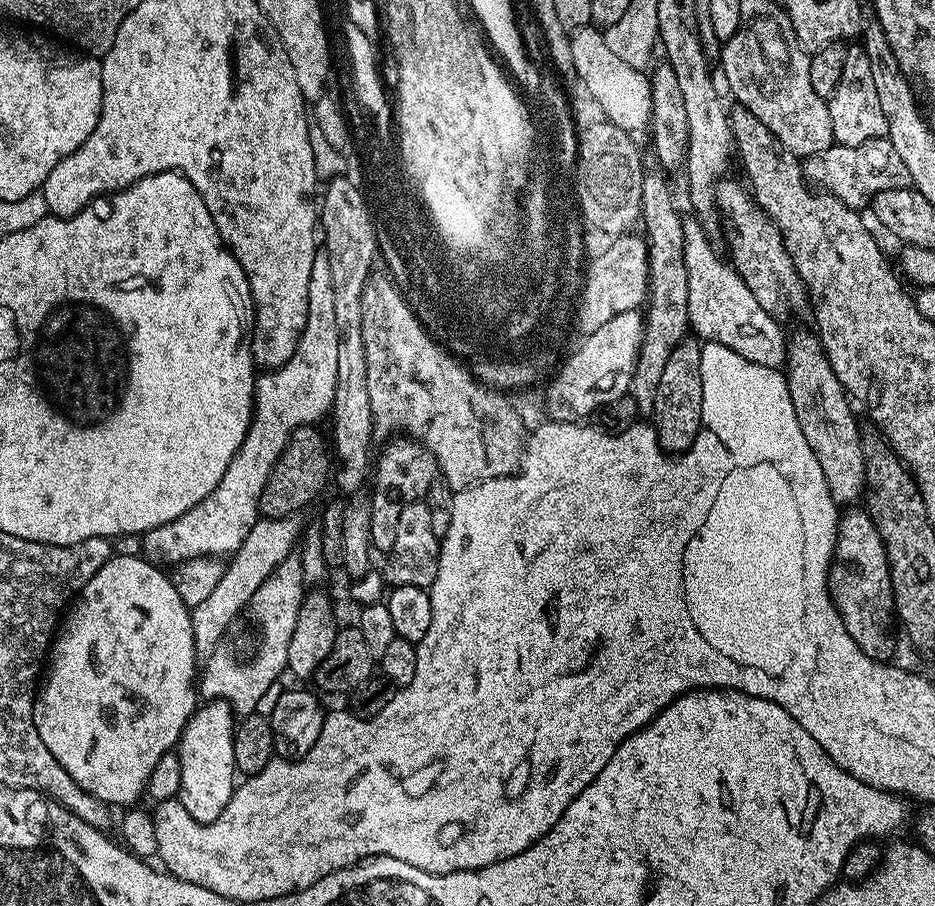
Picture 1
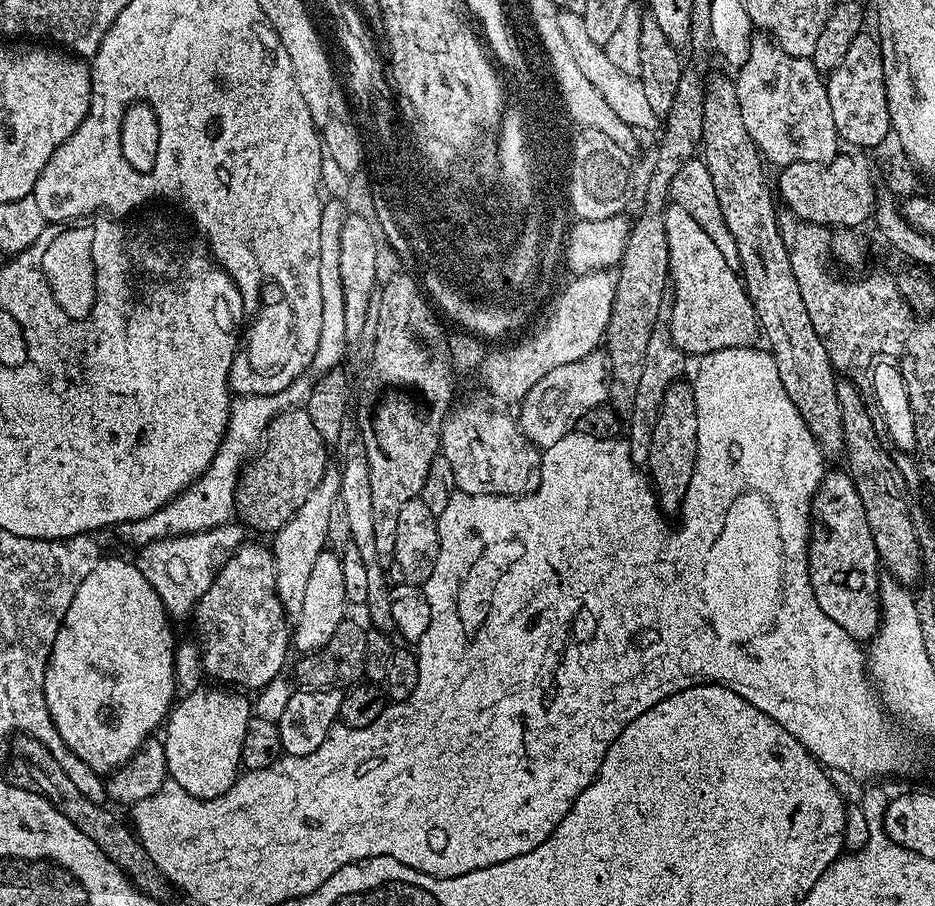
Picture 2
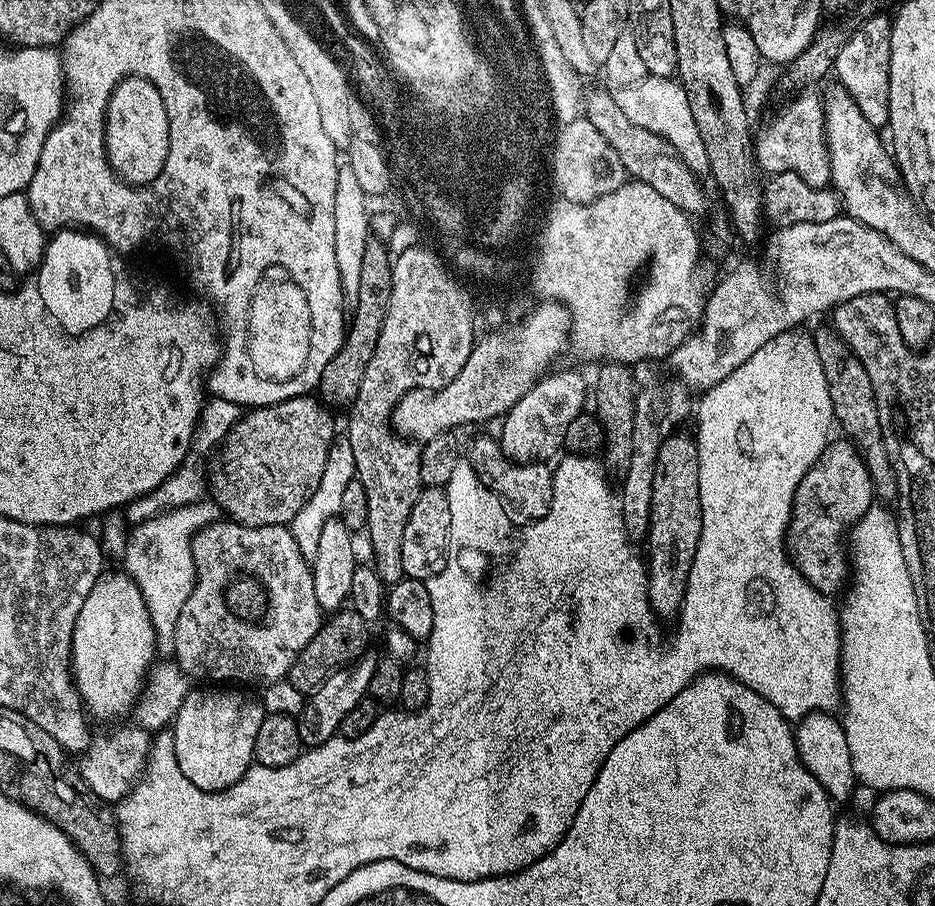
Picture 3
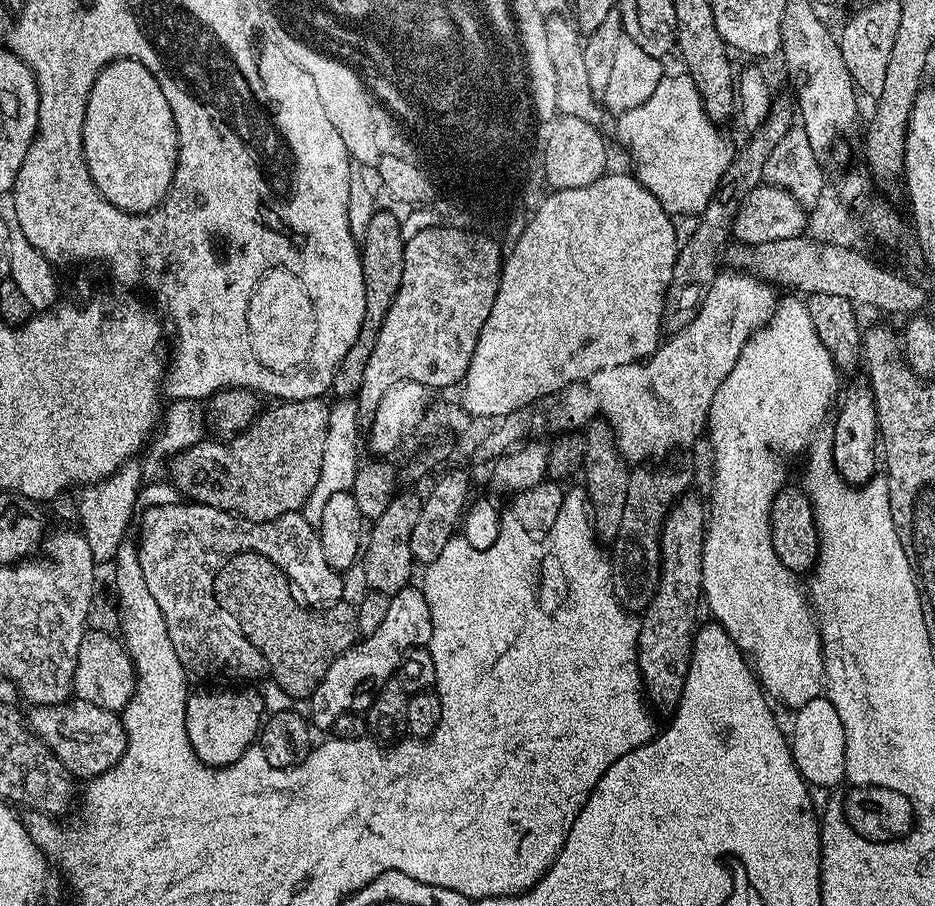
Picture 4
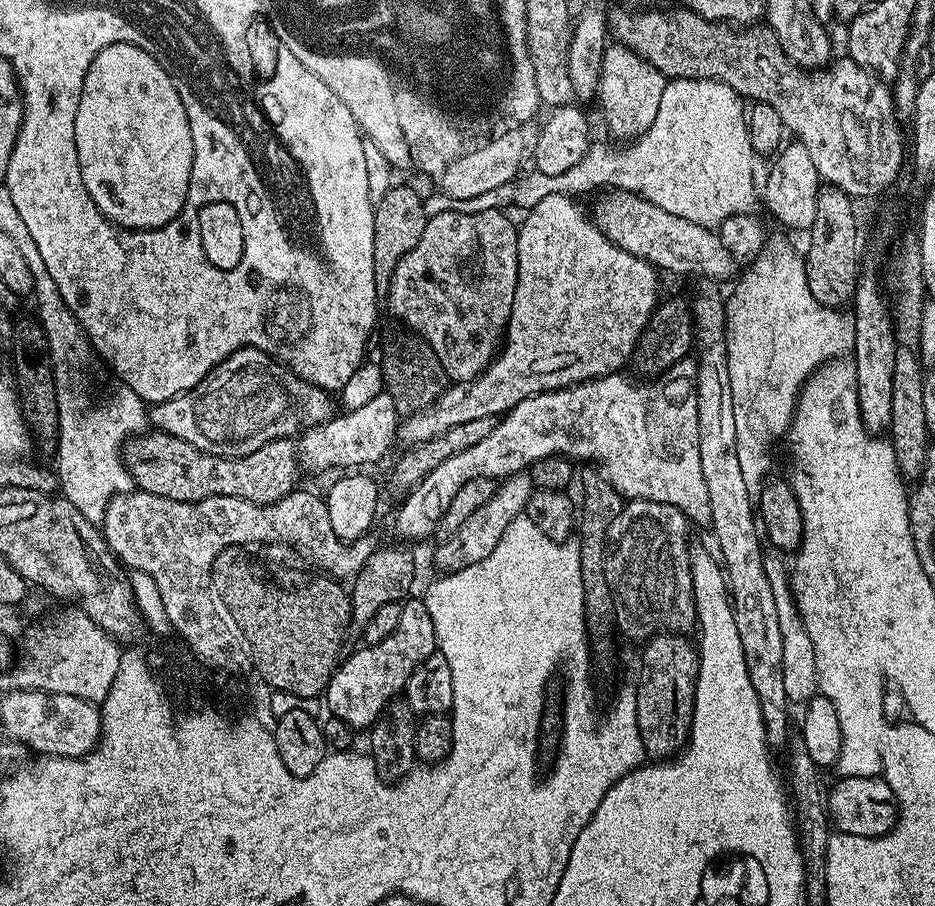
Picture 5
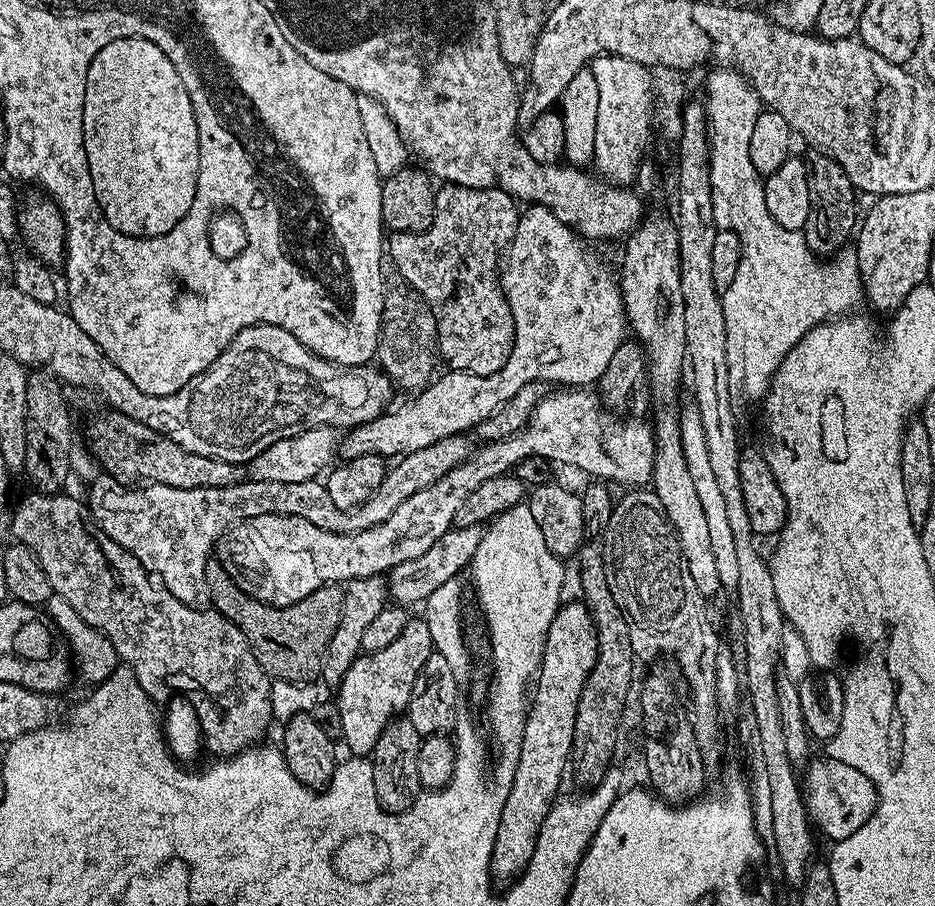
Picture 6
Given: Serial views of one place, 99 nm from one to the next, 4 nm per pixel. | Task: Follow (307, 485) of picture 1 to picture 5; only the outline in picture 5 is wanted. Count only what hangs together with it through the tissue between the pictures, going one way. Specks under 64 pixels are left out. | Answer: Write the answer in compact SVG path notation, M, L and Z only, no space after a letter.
M148 430L128 440L123 448L123 460L139 491L158 494L158 498L170 498L174 502L229 496L255 504L273 504L294 491L296 475L302 472L297 445L288 438L266 442L266 446L258 446L254 454L215 456L190 446L190 442L182 442L182 438Z

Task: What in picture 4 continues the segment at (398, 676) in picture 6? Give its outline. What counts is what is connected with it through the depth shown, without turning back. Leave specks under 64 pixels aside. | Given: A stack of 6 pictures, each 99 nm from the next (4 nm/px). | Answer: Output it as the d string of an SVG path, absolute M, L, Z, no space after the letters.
M409 586L391 593L390 611L382 626L374 634L363 637L353 644L350 650L342 653L326 670L326 678L318 682L311 694L311 723L322 730L328 730L336 716L350 713L363 713L372 705L376 692L387 680L393 679L400 671L400 661L414 648L423 648L432 636L430 606L426 602L423 587Z

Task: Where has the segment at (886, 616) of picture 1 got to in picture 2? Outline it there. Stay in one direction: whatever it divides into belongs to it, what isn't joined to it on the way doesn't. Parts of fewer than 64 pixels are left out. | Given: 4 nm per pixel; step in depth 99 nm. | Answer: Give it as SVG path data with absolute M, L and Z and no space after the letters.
M825 471L820 489L812 499L812 519L808 537L808 573L814 590L814 598L818 598L818 606L830 618L830 622L838 622L850 638L857 642L871 641L880 629L880 581L882 579L882 563L878 550L874 546L874 534L870 534L870 522L866 522L866 509L862 506L862 498L854 486L847 471Z

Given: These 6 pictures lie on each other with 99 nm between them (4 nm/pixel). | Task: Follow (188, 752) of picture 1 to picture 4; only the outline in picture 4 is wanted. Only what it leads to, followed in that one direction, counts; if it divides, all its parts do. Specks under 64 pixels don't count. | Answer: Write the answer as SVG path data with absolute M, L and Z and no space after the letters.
M220 686L213 692L193 691L186 706L186 734L192 752L209 768L225 768L253 747L265 719L261 693L252 686Z

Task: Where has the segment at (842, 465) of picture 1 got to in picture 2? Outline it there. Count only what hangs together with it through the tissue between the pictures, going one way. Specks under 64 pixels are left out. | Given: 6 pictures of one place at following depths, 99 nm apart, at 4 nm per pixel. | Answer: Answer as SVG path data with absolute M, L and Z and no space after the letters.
M714 75L707 81L707 88L705 90L705 110L702 117L702 159L704 165L710 170L710 178L714 178L714 190L718 193L718 204L722 206L723 217L726 218L726 224L730 226L730 232L734 234L734 238L738 242L738 256L740 262L738 265L739 271L742 273L744 287L748 289L748 296L752 300L752 305L756 311L756 323L759 331L768 339L766 343L767 351L771 352L776 358L776 365L778 366L778 376L782 378L782 386L786 390L786 394L790 394L790 400L794 402L794 406L802 414L802 418L806 422L806 426L810 430L810 434L814 434L814 438L818 442L820 451L824 453L825 457L832 458L832 456L841 455L844 452L844 434L842 432L842 410L838 407L838 398L836 397L836 381L838 379L838 372L834 369L834 362L830 358L830 354L826 350L826 346L822 346L822 338L818 338L818 334L814 334L814 322L810 322L810 314L806 314L806 302L802 302L802 290L798 290L798 278L794 278L794 270L790 266L790 254L786 250L786 242L782 242L782 234L778 230L778 204L774 199L774 188L768 185L768 176L764 173L766 169L766 161L761 156L759 150L756 149L756 143L750 138L750 134L746 130L745 123L742 122L742 106L738 104L738 94L736 93L736 85L731 79L728 80L724 76Z

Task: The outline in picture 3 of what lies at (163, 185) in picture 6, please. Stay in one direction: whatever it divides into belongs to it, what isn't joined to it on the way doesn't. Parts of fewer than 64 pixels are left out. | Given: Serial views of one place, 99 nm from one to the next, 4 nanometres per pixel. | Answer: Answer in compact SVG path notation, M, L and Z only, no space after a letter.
M141 76L125 77L111 94L104 123L104 146L117 176L135 187L149 184L161 173L169 153L169 119L158 90Z

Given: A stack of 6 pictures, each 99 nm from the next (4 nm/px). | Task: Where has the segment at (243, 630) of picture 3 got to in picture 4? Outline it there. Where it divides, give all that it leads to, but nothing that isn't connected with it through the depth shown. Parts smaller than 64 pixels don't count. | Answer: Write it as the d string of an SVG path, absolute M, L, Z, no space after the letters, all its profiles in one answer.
M177 502L175 504L153 504L143 509L144 517L140 520L140 540L138 539L138 547L136 553L140 559L142 566L142 578L146 578L146 586L150 589L150 595L154 598L154 602L158 602L158 610L162 610L162 618L168 627L170 634L170 642L174 642L174 654L178 654L178 658L182 662L185 673L196 676L221 676L224 682L256 682L260 675L265 675L266 665L262 654L248 641L242 634L242 630L233 620L232 615L224 611L224 607L216 600L216 591L214 590L214 582L216 581L216 572L220 565L232 556L237 556L239 552L257 552L266 558L270 558L270 562L274 562L274 566L278 566L288 575L288 582L298 593L299 599L308 606L327 606L337 603L341 599L340 596L344 592L344 580L337 569L330 566L330 562L326 562L326 550L322 550L322 542L320 541L319 531L314 525L304 517L303 511L291 512L290 514L282 514L273 520L247 520L245 516L237 516L235 512L223 512L209 504L194 504L191 502Z

